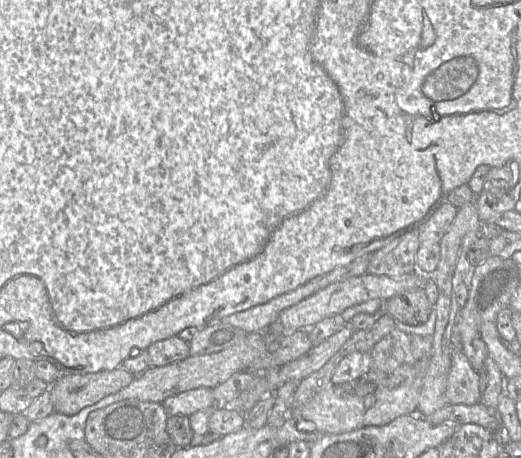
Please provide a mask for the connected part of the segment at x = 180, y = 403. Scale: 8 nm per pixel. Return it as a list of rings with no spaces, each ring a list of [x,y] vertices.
[[[201,387],[168,397],[163,402],[167,416],[190,416],[198,411],[216,408],[213,389]]]

